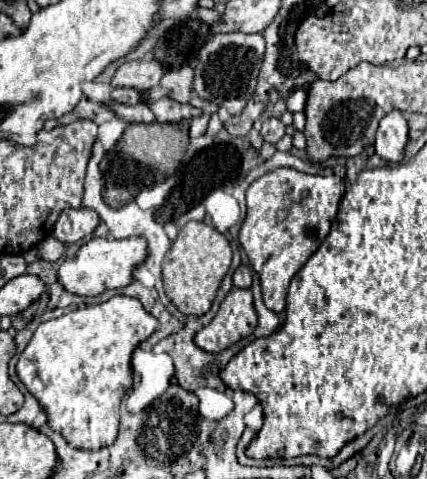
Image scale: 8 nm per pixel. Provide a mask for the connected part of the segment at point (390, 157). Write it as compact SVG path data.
M394 109L380 119L376 129L376 155L384 161L398 163L404 157L404 147L408 143L408 123L402 111Z

